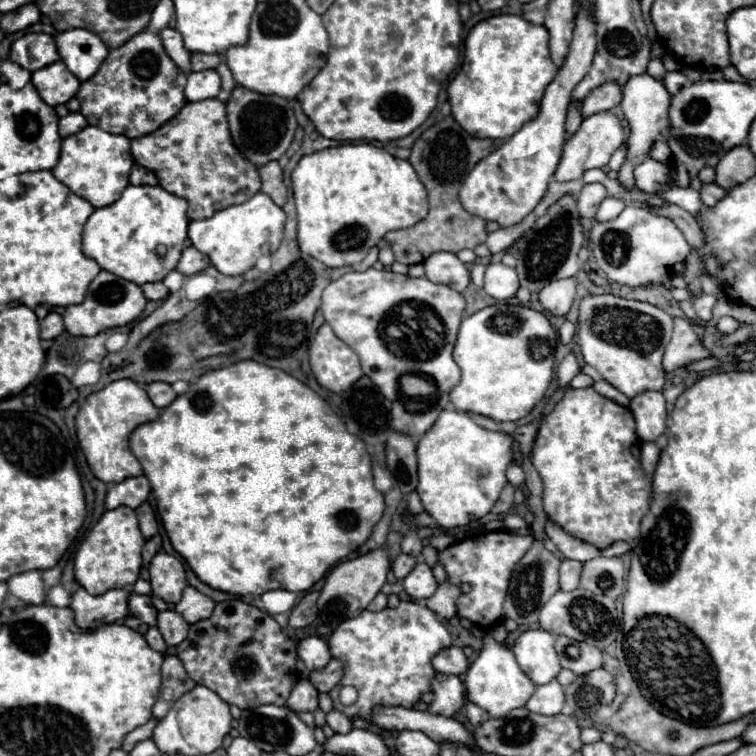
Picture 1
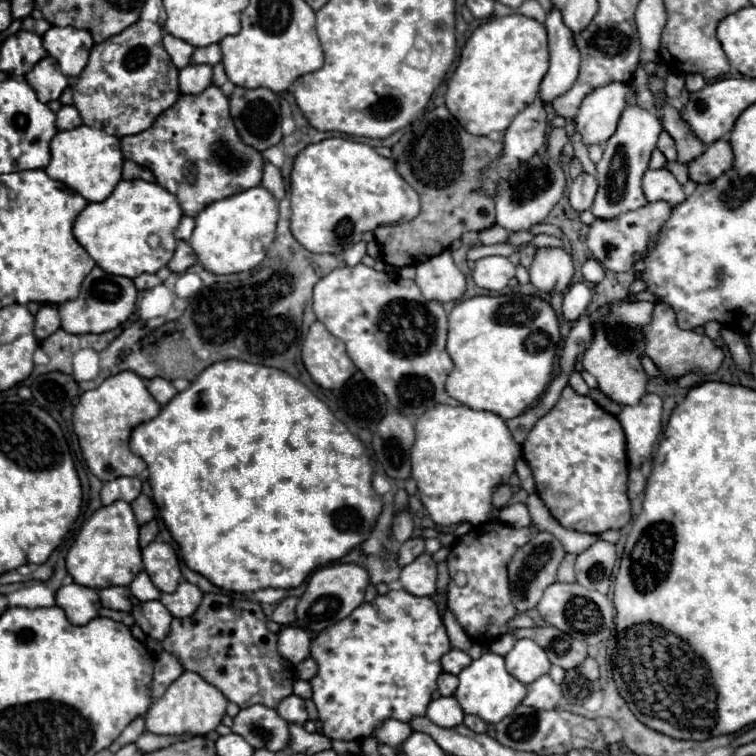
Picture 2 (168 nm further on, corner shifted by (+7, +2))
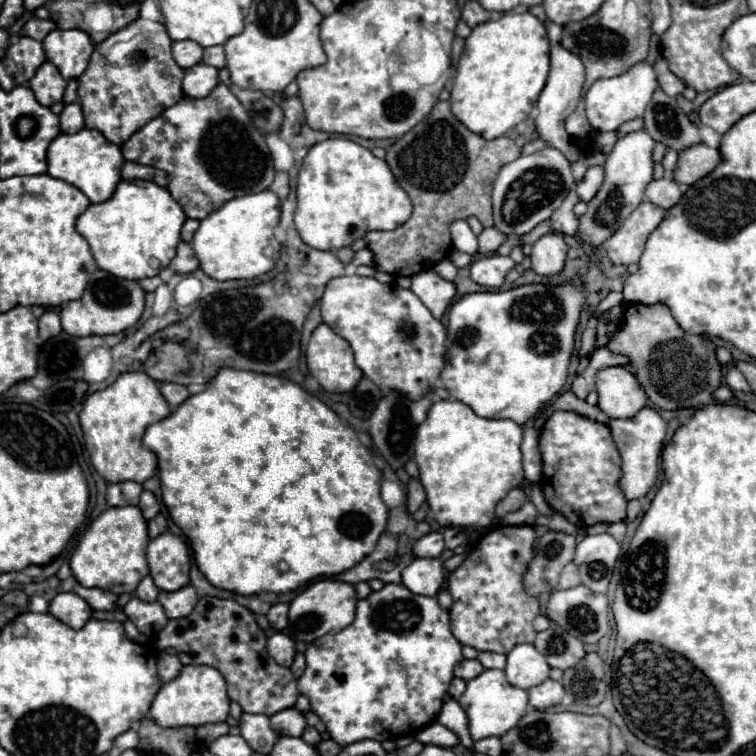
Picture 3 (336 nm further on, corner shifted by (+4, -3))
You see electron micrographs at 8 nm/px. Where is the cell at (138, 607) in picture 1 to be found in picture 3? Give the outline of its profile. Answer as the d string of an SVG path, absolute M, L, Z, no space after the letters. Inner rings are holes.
M74 585L74 593L80 595L92 609L96 611L114 611L116 609L116 601L118 597L110 591L104 591L104 589L88 589L88 587L82 587L82 585Z

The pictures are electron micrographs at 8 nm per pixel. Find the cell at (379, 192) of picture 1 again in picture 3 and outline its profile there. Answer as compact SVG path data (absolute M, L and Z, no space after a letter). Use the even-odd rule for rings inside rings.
M326 139L316 143L298 173L296 229L302 241L320 251L338 251L352 247L356 239L370 231L392 231L412 215L408 193L392 179L388 163L374 157L372 151L350 139Z

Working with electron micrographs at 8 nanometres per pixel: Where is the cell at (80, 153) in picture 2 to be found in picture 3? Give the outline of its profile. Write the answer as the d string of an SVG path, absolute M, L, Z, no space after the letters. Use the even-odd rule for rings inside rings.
M82 129L74 135L60 133L48 147L48 175L78 187L92 203L104 203L104 199L112 197L112 191L120 183L122 165L124 157L120 147L108 143L96 129Z

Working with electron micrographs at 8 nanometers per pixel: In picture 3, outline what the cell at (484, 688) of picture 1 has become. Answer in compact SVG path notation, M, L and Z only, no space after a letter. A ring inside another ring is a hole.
M486 669L484 673L480 673L478 677L474 677L466 683L466 691L458 699L458 703L468 715L470 733L472 733L472 739L476 741L476 739L484 739L484 737L490 737L490 735L500 737L506 731L510 731L512 727L516 727L520 717L524 717L526 711L528 711L528 693L524 689L510 685L506 681L504 671Z

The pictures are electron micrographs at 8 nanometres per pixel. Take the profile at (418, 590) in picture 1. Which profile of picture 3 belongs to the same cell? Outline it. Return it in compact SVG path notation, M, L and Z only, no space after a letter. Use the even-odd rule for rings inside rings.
M414 559L404 571L402 571L402 585L408 587L416 595L438 595L440 587L444 583L444 571L442 571L442 559Z

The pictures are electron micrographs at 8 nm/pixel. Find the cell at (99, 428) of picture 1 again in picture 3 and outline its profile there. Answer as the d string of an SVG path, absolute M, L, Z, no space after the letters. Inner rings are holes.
M122 373L110 387L88 395L80 411L80 425L94 469L108 481L144 483L156 475L156 455L142 449L146 427L170 415L170 405L158 391L158 383L146 373Z

